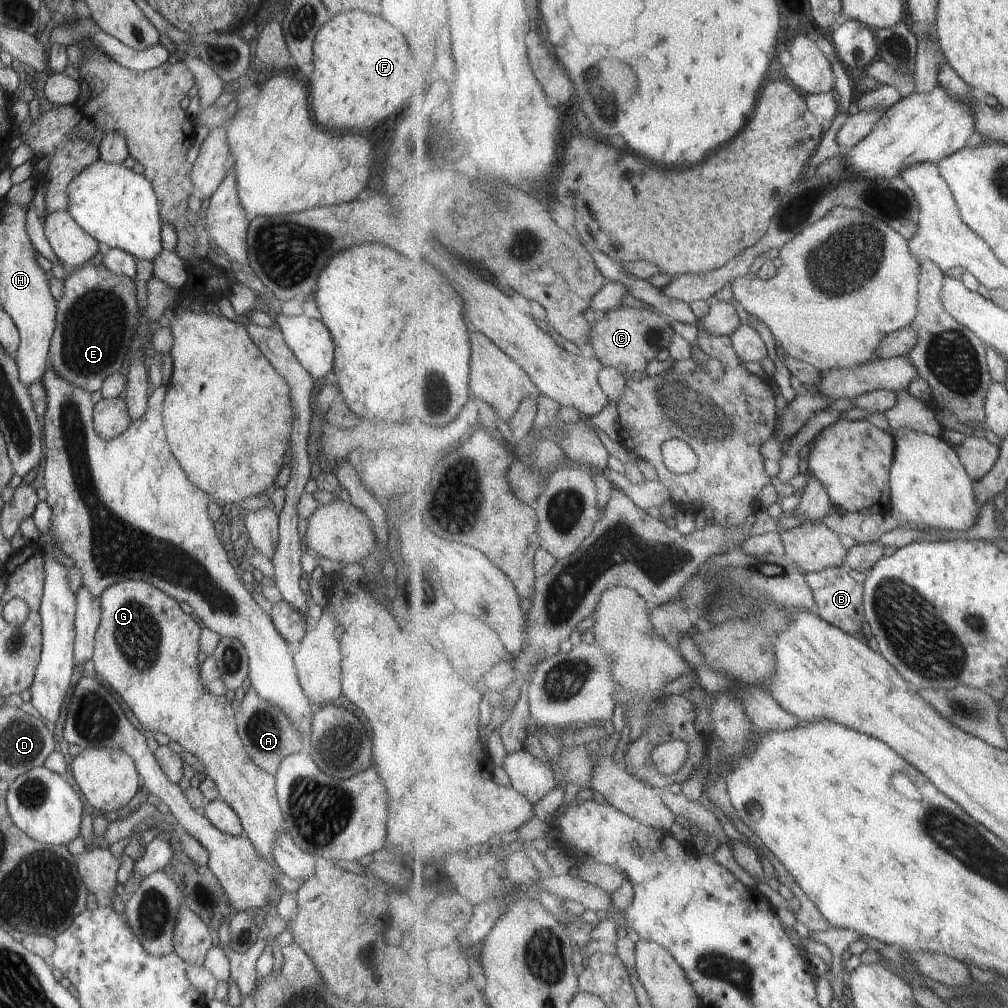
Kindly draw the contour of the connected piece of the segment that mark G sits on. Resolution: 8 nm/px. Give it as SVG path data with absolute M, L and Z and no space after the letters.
M124 580L101 591L100 621L94 634L92 661L94 669L127 704L139 724L149 732L159 732L174 740L182 750L190 752L201 764L204 773L215 783L218 797L226 802L239 817L243 836L254 846L256 853L273 865L272 844L275 837L285 831L284 818L275 792L275 777L261 770L248 755L236 731L234 710L224 695L213 695L201 685L197 663L197 622L185 614L179 602L145 581Z

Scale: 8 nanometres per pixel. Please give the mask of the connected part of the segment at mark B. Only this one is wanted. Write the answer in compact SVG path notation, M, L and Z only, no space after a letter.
M843 566L838 569L827 569L820 573L807 573L804 578L807 579L809 586L811 586L814 592L814 597L817 603L815 612L829 624L835 625L843 630L843 632L855 636L855 634L861 632L863 622L867 622L864 607L864 585L855 582L855 580L851 578L849 571L849 568Z

